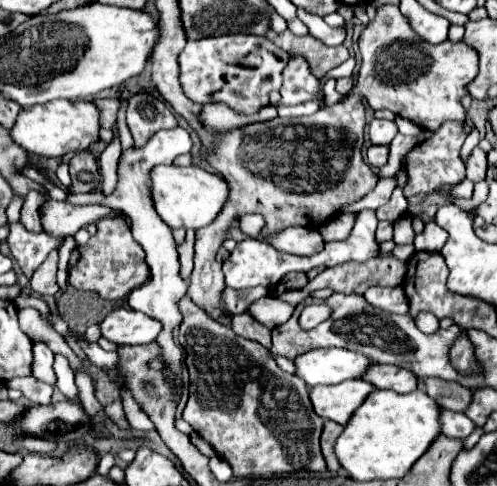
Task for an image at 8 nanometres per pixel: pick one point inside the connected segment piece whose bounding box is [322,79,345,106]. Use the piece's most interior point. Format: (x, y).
(332, 97)

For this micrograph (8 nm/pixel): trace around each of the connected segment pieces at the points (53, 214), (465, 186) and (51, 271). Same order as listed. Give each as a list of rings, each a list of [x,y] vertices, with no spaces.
[[[48,201],[40,209],[40,219],[46,233],[64,239],[74,235],[78,229],[108,217],[110,211],[112,209],[104,205],[70,205],[62,201]]]
[[[466,179],[464,183],[460,183],[460,185],[456,185],[454,189],[450,189],[448,195],[450,195],[450,197],[464,197],[464,199],[470,199],[470,197],[472,197],[472,189],[474,189],[474,183]]]
[[[52,251],[46,261],[46,265],[40,265],[38,271],[30,279],[30,287],[34,293],[41,296],[54,296],[60,291],[56,283],[56,263],[58,263],[58,251]]]

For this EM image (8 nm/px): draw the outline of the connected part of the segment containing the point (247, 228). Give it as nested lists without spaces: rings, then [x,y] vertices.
[[[248,213],[248,215],[242,215],[242,219],[238,221],[238,227],[244,235],[248,237],[264,237],[262,235],[262,229],[264,229],[264,217],[260,213]]]

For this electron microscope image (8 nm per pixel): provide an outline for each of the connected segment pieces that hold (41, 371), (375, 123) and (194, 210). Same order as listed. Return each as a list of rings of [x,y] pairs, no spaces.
[[[34,343],[34,363],[32,365],[33,376],[48,385],[56,383],[56,376],[52,365],[54,353],[44,343]]]
[[[372,119],[372,123],[370,123],[370,143],[372,145],[388,145],[396,133],[398,133],[398,129],[396,129],[394,121]]]
[[[156,165],[150,171],[150,189],[154,209],[170,229],[200,229],[210,225],[216,219],[228,195],[228,187],[222,177],[208,173],[206,169],[200,169],[196,165]]]

